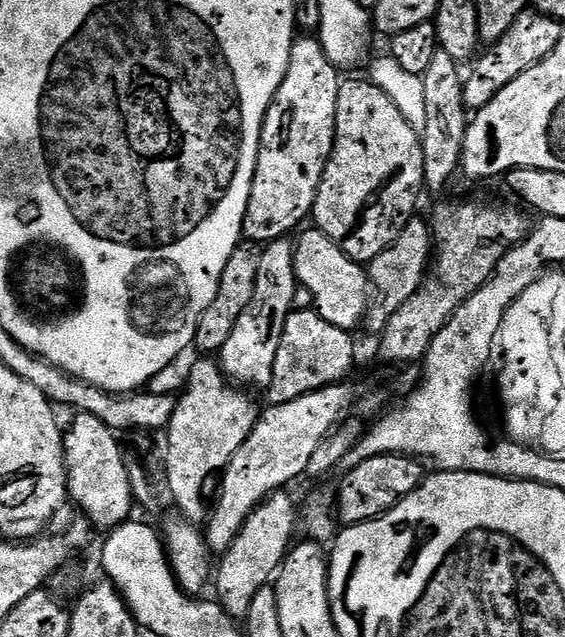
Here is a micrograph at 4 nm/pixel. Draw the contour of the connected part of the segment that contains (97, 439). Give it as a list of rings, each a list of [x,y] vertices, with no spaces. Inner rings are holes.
[[[76,414],[71,428],[63,431],[63,456],[67,462],[67,490],[72,504],[79,503],[82,514],[94,528],[110,532],[132,518],[131,507],[136,506],[135,497],[131,492],[129,472],[124,459],[125,451],[119,448],[120,436],[112,431],[109,425],[94,415]]]

